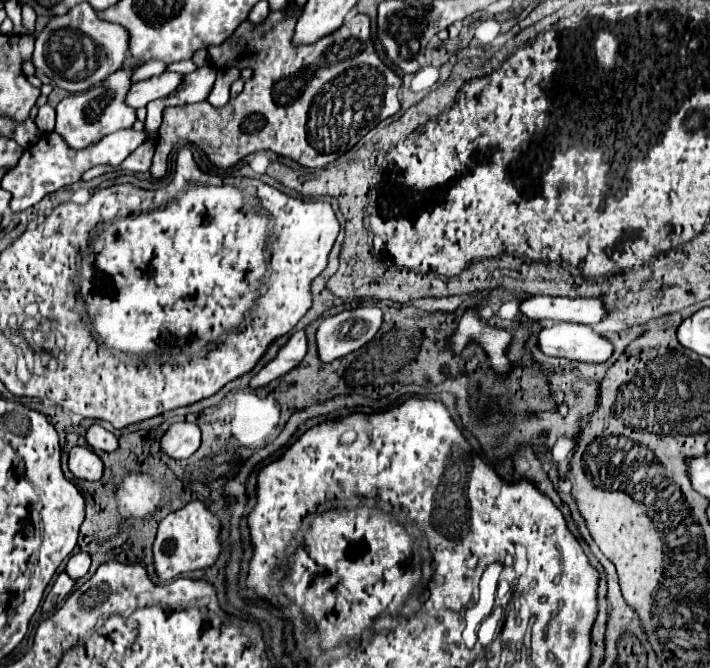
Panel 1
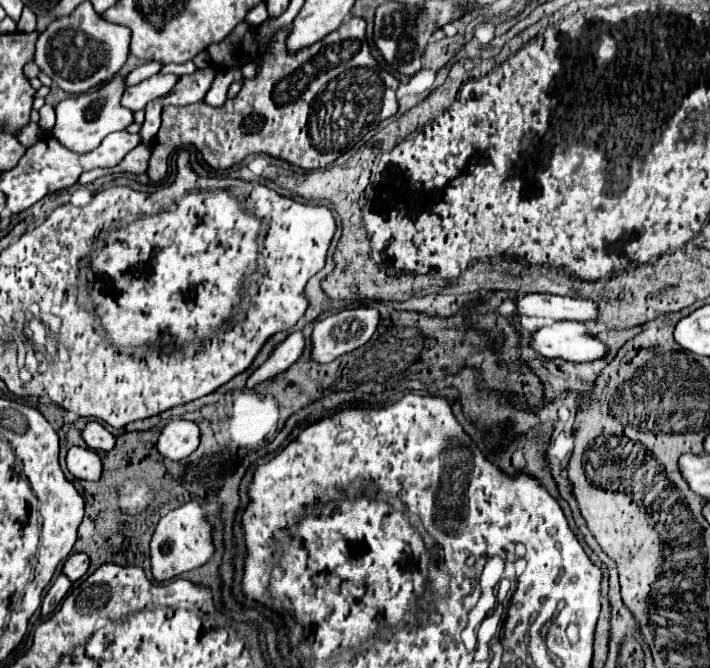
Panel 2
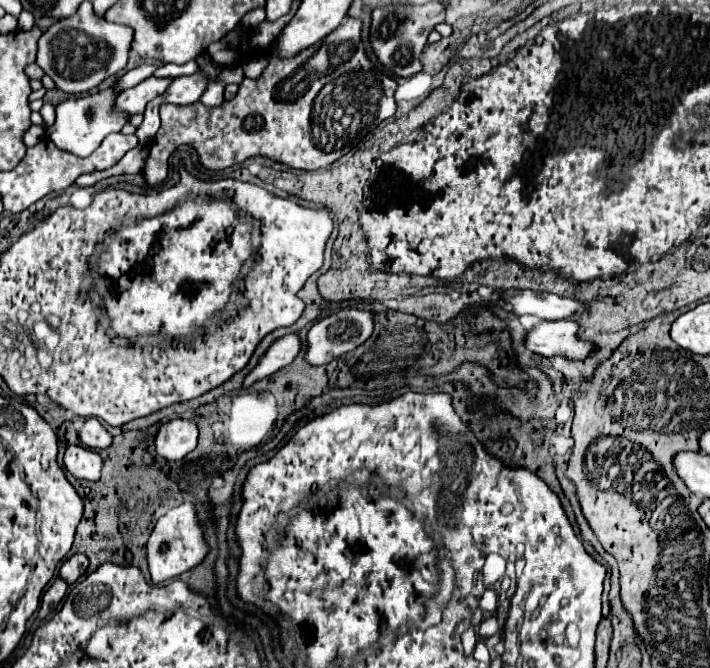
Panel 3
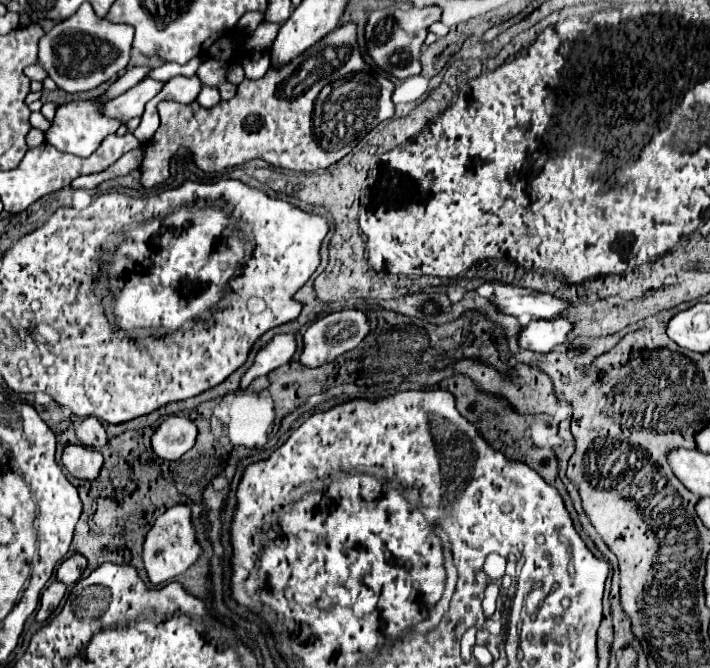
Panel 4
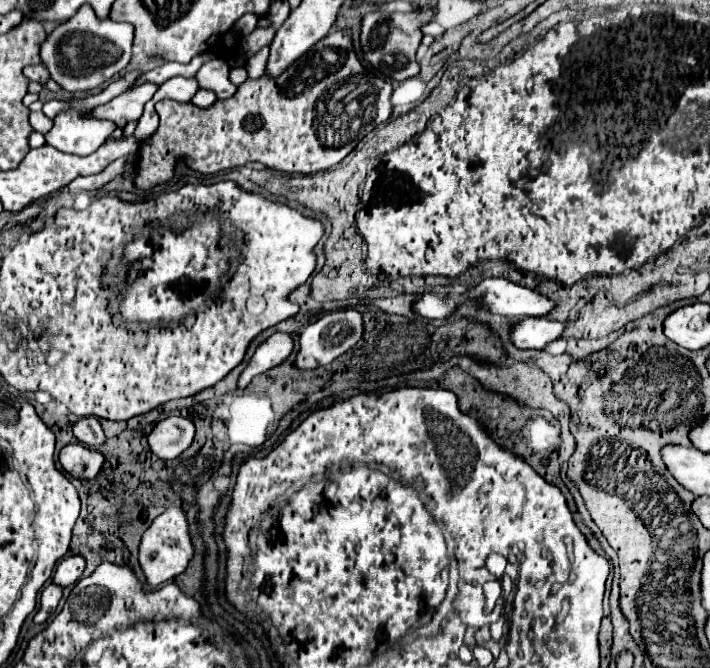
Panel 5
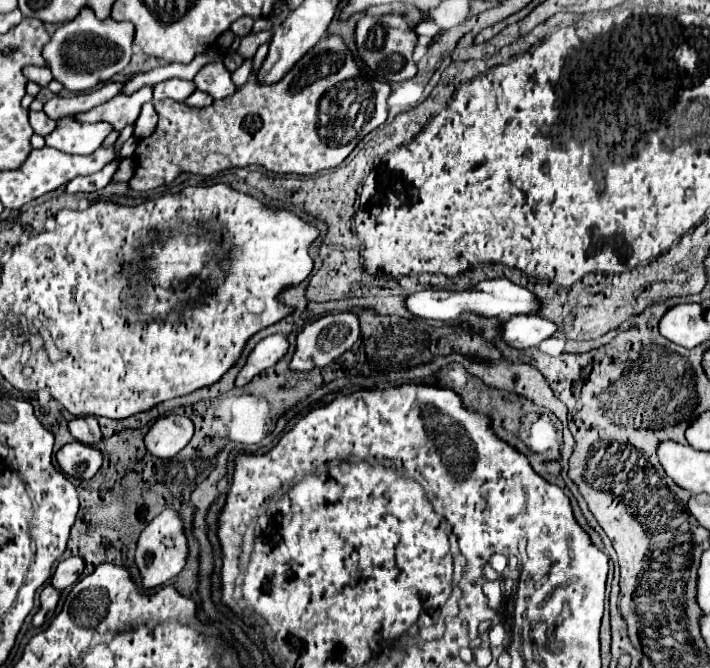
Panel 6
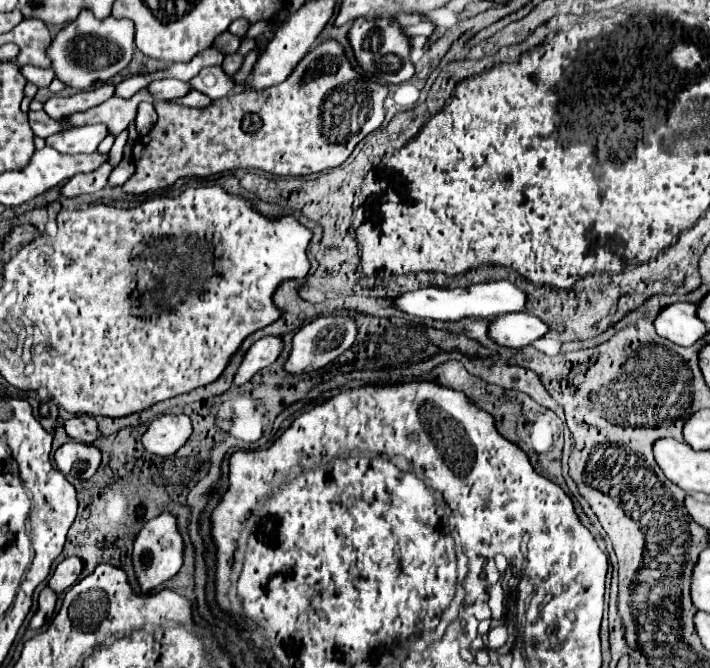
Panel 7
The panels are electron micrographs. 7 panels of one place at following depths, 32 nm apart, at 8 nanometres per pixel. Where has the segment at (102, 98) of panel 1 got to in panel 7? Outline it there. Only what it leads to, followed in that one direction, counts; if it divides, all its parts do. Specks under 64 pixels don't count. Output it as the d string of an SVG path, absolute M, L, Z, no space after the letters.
M94 124L88 128L74 128L72 132L62 132L60 136L46 138L46 146L56 148L60 154L92 154L98 144L106 138L108 130L104 124Z

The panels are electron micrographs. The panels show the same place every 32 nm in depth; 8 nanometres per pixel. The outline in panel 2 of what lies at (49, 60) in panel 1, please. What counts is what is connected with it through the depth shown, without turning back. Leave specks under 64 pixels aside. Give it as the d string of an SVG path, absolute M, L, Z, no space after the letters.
M84 2L72 12L72 16L54 20L40 34L34 62L64 92L84 94L120 72L130 54L130 36L132 32L126 26L106 22L94 12L90 2Z

